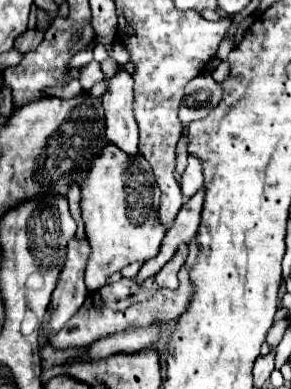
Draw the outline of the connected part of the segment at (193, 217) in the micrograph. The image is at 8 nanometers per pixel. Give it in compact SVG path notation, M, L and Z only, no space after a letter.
M200 189L194 197L190 197L180 213L176 215L176 223L172 225L172 229L166 233L166 239L162 241L160 253L150 259L150 263L144 263L140 273L138 273L138 283L156 275L160 271L160 267L164 263L168 263L168 259L176 253L180 243L188 243L196 237L198 227L200 227L200 215L202 215L202 207L204 207L204 197L206 197L206 189Z

